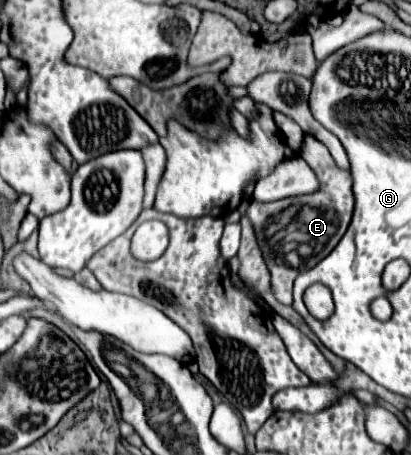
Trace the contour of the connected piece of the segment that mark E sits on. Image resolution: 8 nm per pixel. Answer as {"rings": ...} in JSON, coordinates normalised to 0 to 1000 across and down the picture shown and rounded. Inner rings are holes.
{"rings":[[[742,299],[727,338],[776,382],[776,396],[786,400],[786,418],[747,426],[747,431],[708,435],[708,457],[703,457],[698,440],[659,444],[659,448],[606,440],[606,462],[601,462],[601,475],[620,501],[620,514],[625,514],[625,532],[635,541],[640,563],[645,563],[650,589],[659,598],[659,624],[664,624],[669,655],[689,668],[713,664],[708,633],[713,633],[713,615],[727,602],[727,589],[737,585],[737,576],[752,571],[752,589],[762,589],[771,576],[781,576],[820,541],[820,532],[839,514],[839,505],[854,488],[854,470],[859,470],[854,382],[844,374],[830,374],[815,365],[791,316],[781,316],[762,299]],[[684,466],[689,470],[698,466],[703,479],[693,479],[693,484],[703,484],[698,488],[703,501],[693,501],[693,514],[669,514],[674,501],[689,497],[679,488]]]}

